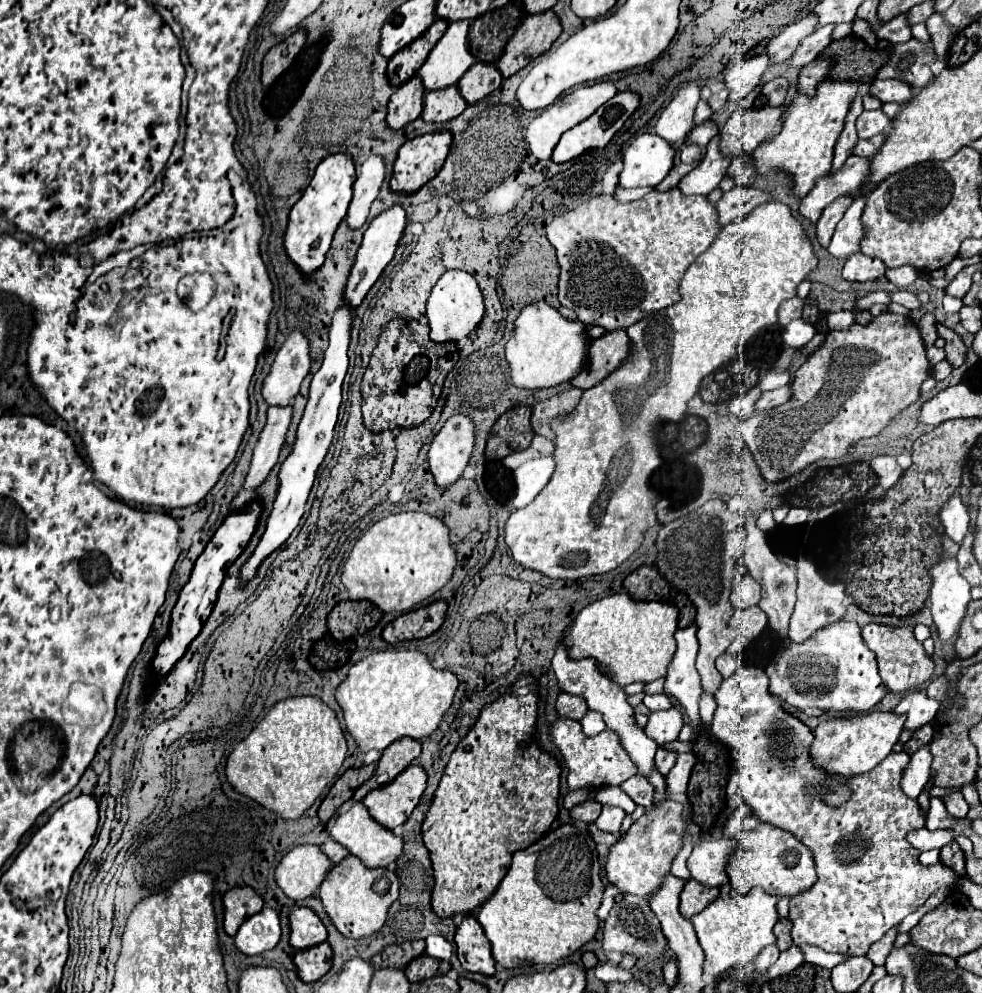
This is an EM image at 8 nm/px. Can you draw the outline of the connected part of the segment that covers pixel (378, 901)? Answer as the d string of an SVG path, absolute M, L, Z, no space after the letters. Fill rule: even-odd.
M348 855L344 861L340 861L338 865L332 867L328 877L320 885L318 897L322 899L324 909L330 915L332 923L338 927L338 931L344 937L360 939L360 937L368 937L368 935L376 933L378 929L382 929L390 905L398 899L398 877L390 869L368 869L366 865L362 865L362 861L358 861L358 857ZM378 879L388 881L386 893L374 891L374 883Z

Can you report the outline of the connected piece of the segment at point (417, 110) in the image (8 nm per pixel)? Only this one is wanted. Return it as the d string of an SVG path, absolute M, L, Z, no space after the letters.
M414 75L412 81L400 85L388 103L388 125L392 129L400 129L406 123L418 119L422 113L424 93L426 89L422 89L422 81L418 75Z

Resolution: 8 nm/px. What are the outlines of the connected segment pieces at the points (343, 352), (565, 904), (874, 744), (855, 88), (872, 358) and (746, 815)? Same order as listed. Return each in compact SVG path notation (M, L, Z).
M342 303L334 311L332 327L330 327L330 345L324 353L324 363L322 363L320 371L314 375L314 379L310 383L310 397L308 397L308 405L304 409L300 425L298 425L294 449L288 455L288 459L282 463L282 469L278 475L280 477L280 489L278 489L278 495L274 501L274 509L268 517L266 531L264 531L260 545L256 547L254 555L250 557L250 561L242 569L244 581L256 573L256 569L264 557L268 557L274 549L278 549L290 537L290 533L300 523L300 517L304 515L304 505L306 505L306 499L308 499L310 489L314 485L316 471L328 453L328 447L330 447L332 437L334 437L334 427L338 421L338 409L342 403L342 381L344 381L344 375L348 371L348 345L350 345L352 319L354 319L354 313L352 313L350 305L346 305L346 303Z
M582 823L560 825L552 831L548 831L544 837L540 837L528 849L514 853L514 859L512 859L512 865L510 865L506 877L502 879L502 883L498 885L494 895L480 905L478 919L472 913L464 915L462 923L456 929L456 937L454 937L454 941L458 945L458 959L464 969L474 971L474 973L484 973L484 975L494 975L496 961L502 967L514 967L516 959L532 961L532 963L540 963L540 965L556 963L556 961L564 959L566 955L574 953L576 949L580 949L584 943L588 943L596 935L596 931L600 927L600 919L598 919L596 911L600 907L602 895L604 895L602 865L600 865L600 859L596 853L594 839L588 833L588 827Z
M870 711L858 713L854 717L828 717L814 729L810 755L814 763L828 773L842 773L848 777L866 773L892 753L892 747L898 743L904 729L904 721L906 717L894 711Z
M822 81L816 87L816 95L798 95L782 115L780 131L764 141L756 151L754 159L758 171L768 175L770 171L786 171L794 175L794 193L804 197L818 177L826 177L834 157L834 145L844 129L846 113L860 91L860 83L842 85L842 81Z
M882 313L868 325L854 323L846 331L830 331L824 345L814 351L796 371L790 401L742 421L740 433L752 451L764 479L780 481L802 471L806 465L818 459L846 455L848 447L858 439L878 435L898 411L906 409L918 399L920 385L928 375L930 363L926 359L926 347L916 323L910 317Z
M746 805L743 807L743 809L736 808L723 826L723 834L738 839L740 843L740 849L732 857L728 867L732 887L740 895L746 895L752 887L760 887L774 897L794 897L810 889L810 885L814 885L816 881L816 871L814 871L812 853L808 851L808 847L800 843L796 837L792 837L792 833L778 829L774 825L762 823L758 817L750 814Z

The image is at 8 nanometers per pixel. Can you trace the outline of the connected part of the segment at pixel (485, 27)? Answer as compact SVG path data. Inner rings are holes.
M510 1L508 5L480 15L470 25L470 51L478 61L496 63L502 55L502 45L510 41L526 13L520 3Z

